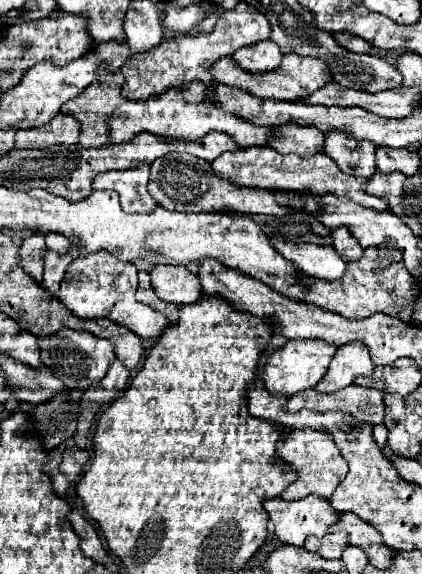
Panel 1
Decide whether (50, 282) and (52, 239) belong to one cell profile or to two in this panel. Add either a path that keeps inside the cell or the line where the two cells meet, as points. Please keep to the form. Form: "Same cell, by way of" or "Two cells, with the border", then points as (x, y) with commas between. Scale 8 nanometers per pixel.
Two cells, with the border (48, 249), (60, 255), (68, 255), (72, 243)

